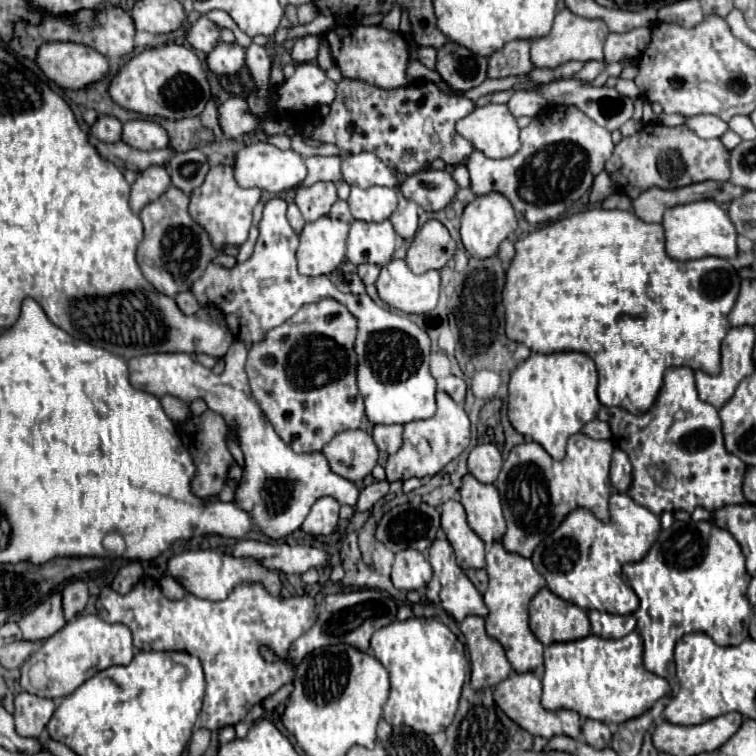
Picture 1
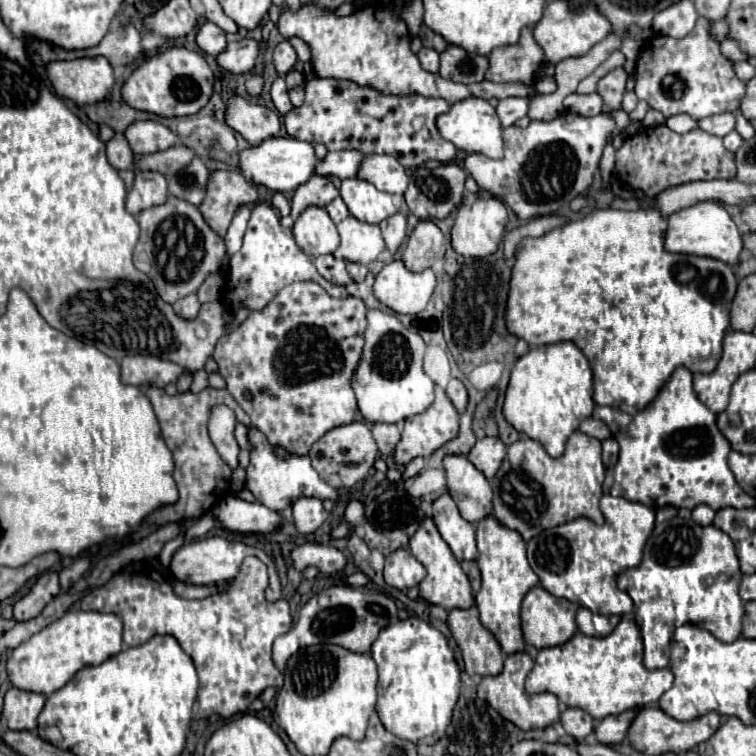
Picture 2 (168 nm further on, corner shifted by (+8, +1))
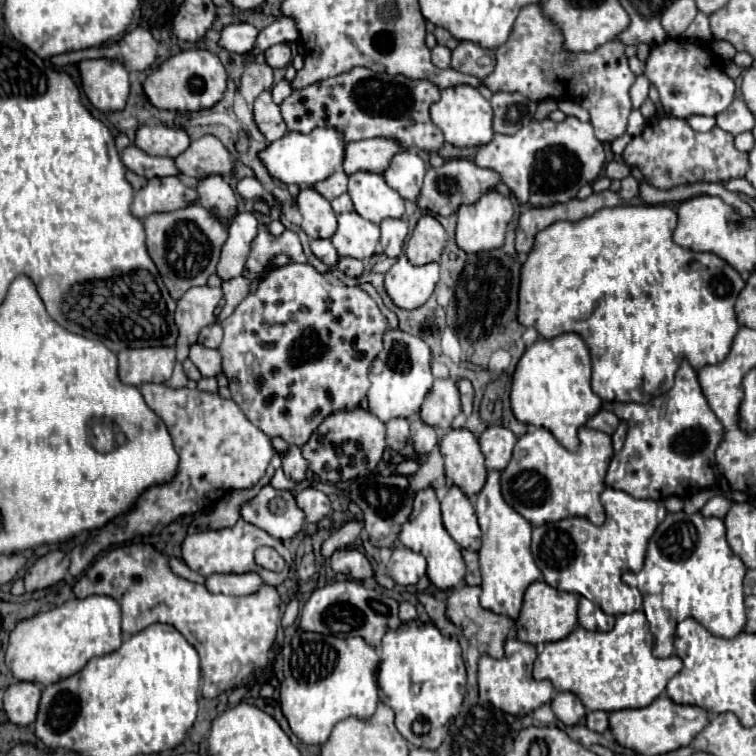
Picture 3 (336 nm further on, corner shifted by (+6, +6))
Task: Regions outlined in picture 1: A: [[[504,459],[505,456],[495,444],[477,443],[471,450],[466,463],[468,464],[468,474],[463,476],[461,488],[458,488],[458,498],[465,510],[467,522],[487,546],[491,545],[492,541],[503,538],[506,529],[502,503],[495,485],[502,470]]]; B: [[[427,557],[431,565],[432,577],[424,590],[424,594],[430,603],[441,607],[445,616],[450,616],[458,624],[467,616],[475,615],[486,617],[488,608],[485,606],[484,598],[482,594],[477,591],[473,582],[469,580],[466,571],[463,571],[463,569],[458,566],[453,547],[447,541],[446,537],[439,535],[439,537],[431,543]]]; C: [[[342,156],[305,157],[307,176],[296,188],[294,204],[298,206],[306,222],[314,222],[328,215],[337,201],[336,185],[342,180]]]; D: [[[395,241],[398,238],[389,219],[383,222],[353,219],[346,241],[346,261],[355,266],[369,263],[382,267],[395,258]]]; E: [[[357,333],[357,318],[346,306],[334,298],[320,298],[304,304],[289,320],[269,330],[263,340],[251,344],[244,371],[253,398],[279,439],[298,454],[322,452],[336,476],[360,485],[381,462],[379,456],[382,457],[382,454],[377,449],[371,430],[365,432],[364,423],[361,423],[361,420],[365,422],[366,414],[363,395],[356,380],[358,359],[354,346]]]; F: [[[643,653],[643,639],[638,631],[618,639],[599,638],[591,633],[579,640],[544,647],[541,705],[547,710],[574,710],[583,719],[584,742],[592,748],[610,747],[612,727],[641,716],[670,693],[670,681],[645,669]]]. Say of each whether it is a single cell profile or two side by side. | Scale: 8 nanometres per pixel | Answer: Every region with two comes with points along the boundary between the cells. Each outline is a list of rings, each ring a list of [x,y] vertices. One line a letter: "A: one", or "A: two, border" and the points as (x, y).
A: two, border (468, 474), (471, 473), (483, 483), (494, 484)
B: one
C: two, border (336, 184), (330, 180), (320, 180), (308, 186), (301, 185)
D: one
E: two, border (362, 427), (342, 429), (319, 450)
F: two, border (583, 720), (585, 718), (598, 719), (612, 726)

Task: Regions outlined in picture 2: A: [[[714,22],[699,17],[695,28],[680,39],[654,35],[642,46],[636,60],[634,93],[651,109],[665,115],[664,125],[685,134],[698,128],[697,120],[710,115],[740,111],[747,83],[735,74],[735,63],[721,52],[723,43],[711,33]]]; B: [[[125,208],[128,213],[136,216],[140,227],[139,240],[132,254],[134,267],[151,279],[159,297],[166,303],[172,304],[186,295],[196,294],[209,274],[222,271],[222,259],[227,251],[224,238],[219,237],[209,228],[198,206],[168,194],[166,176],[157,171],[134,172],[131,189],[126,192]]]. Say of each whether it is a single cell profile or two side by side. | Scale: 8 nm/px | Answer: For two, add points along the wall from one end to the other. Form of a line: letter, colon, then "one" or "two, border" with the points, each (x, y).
A: two, border (666, 117), (670, 114), (682, 112), (696, 120)
B: two, border (168, 194), (160, 204), (149, 206), (135, 215)

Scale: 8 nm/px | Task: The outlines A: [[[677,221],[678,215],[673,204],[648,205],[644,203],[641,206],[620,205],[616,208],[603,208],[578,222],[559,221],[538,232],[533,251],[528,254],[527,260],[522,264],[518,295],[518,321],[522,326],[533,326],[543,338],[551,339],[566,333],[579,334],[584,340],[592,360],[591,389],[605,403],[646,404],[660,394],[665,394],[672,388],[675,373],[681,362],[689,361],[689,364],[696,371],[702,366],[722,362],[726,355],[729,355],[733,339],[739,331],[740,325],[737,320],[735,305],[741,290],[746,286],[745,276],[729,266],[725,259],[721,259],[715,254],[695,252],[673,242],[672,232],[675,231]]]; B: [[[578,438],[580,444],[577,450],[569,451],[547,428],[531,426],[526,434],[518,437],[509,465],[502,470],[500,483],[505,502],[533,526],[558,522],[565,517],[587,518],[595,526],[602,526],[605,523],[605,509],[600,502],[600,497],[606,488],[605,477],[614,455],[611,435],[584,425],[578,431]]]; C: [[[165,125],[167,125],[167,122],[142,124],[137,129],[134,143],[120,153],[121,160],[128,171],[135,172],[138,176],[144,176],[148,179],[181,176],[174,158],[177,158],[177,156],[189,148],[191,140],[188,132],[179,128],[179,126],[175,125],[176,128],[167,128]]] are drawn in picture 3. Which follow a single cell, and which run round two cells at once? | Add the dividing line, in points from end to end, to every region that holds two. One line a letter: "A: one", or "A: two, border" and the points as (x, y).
A: one
B: one
C: two, border (132, 144), (151, 155), (169, 156), (173, 159)

